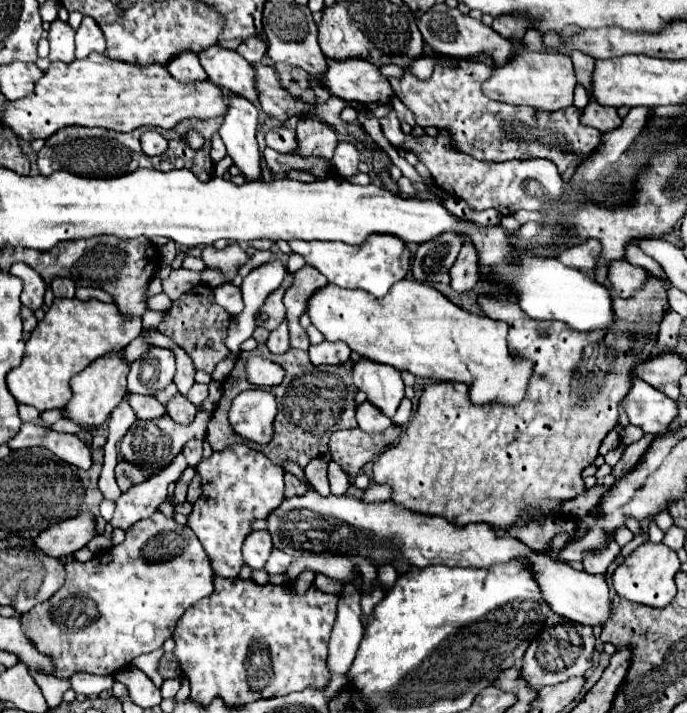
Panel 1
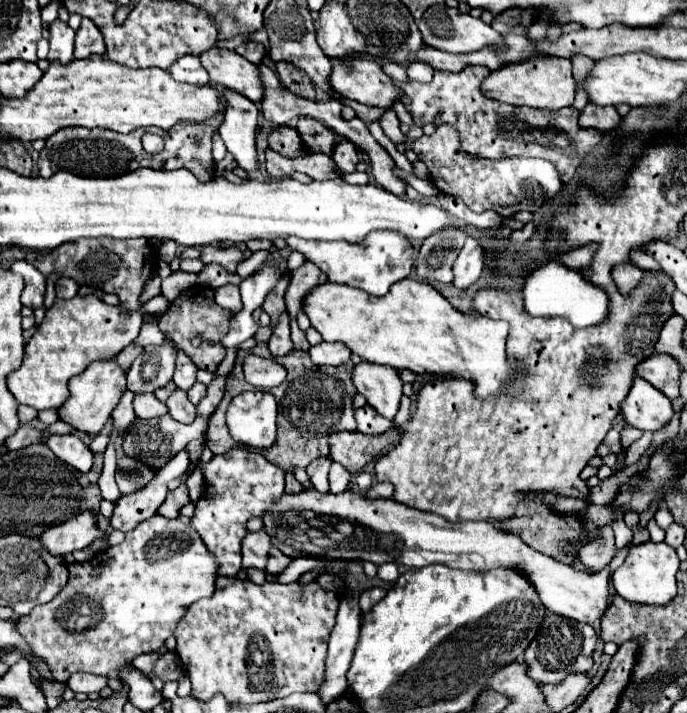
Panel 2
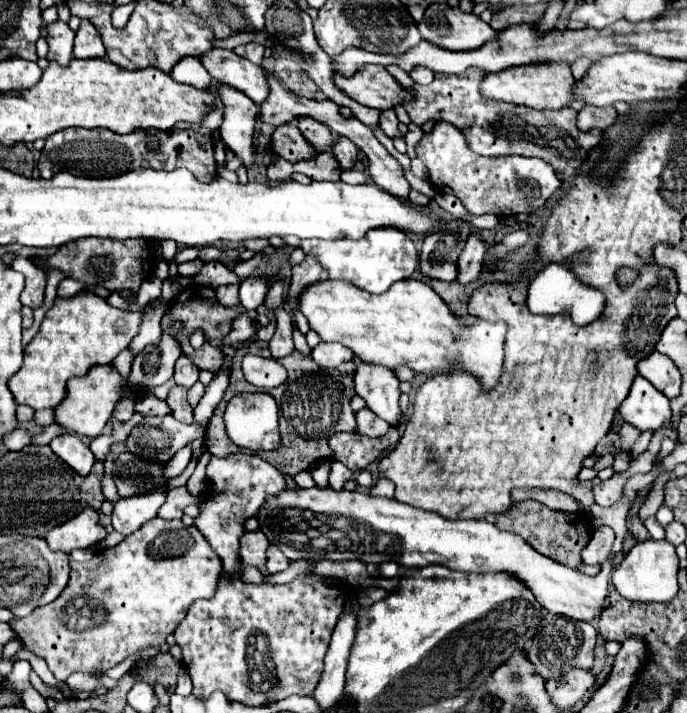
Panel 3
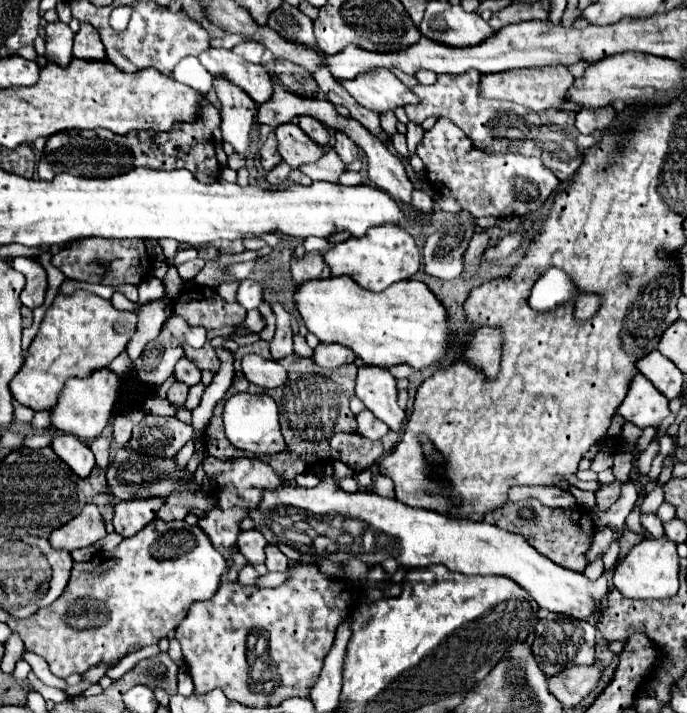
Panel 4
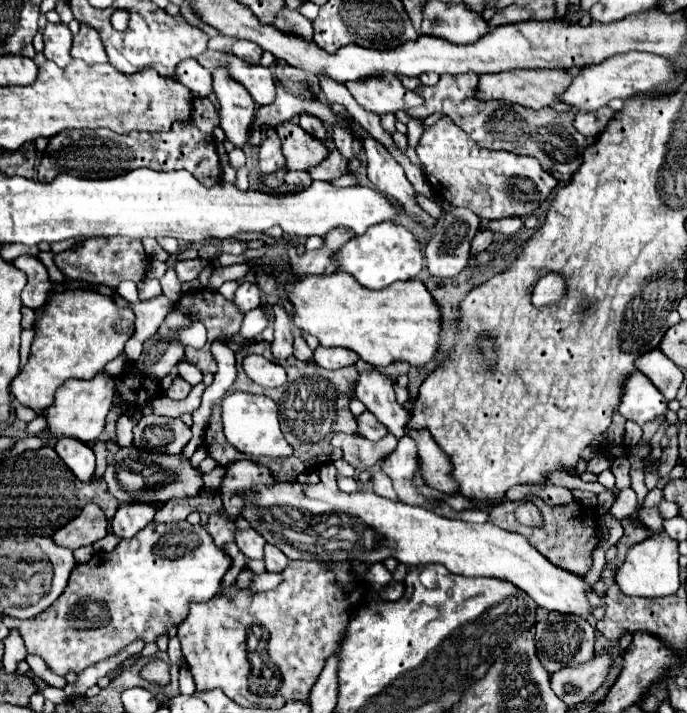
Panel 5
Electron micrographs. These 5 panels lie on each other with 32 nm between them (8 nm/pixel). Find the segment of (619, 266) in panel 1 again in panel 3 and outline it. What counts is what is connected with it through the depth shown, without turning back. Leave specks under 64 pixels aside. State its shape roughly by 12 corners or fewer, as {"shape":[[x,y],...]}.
{"shape":[[622,268],[616,280],[622,288],[632,286],[638,272]]}

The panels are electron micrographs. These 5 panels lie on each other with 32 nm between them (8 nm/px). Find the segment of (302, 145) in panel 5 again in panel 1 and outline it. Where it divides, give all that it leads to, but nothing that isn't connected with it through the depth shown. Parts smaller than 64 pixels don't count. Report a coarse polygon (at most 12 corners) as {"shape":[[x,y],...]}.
{"shape":[[272,128],[266,144],[282,154],[296,152],[296,134]]}

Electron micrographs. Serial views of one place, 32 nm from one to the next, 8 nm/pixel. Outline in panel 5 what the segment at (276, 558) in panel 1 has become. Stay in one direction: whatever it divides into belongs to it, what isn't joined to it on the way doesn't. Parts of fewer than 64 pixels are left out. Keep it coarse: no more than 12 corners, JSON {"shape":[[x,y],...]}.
{"shape":[[264,546],[268,572],[282,572],[288,558],[276,546]]}

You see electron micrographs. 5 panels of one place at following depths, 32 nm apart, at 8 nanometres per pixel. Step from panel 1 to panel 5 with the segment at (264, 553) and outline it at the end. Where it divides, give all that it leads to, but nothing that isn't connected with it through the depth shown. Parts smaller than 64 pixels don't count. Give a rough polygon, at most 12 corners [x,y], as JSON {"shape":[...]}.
{"shape":[[236,530],[246,558],[264,560],[266,540],[256,530]]}

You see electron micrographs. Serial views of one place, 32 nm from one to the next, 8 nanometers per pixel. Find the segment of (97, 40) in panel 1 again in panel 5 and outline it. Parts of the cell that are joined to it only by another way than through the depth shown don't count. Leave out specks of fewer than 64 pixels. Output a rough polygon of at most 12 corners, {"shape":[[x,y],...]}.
{"shape":[[80,24],[72,58],[88,64],[108,62],[92,26]]}

